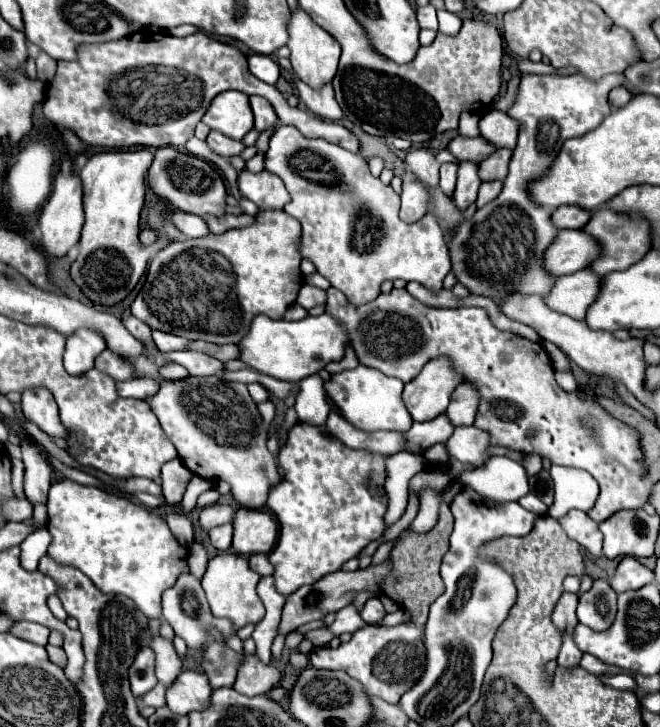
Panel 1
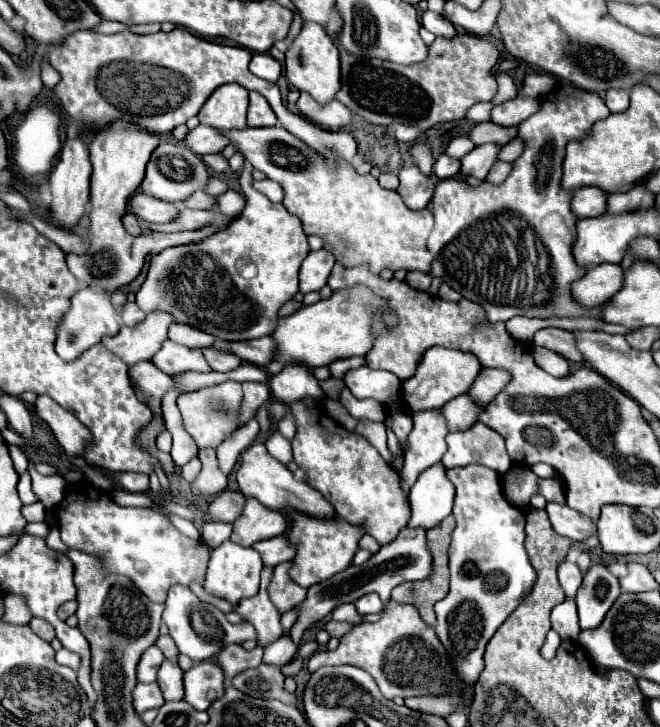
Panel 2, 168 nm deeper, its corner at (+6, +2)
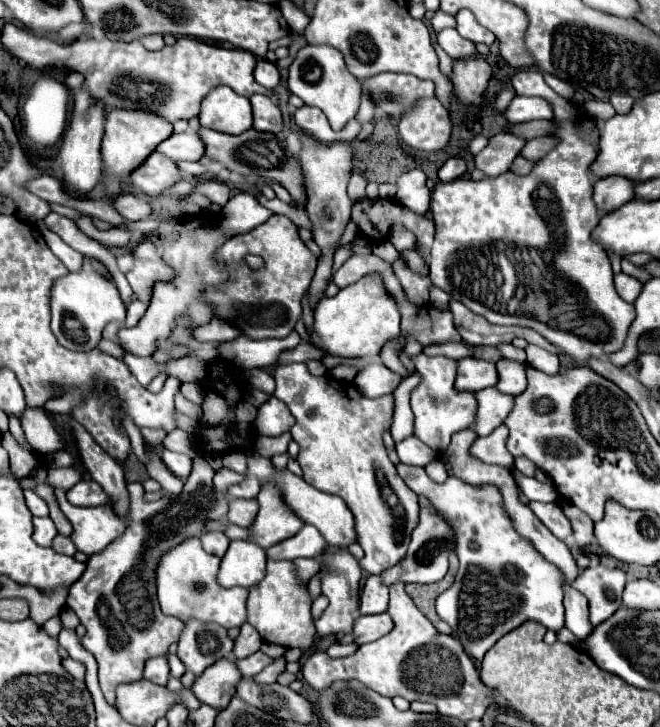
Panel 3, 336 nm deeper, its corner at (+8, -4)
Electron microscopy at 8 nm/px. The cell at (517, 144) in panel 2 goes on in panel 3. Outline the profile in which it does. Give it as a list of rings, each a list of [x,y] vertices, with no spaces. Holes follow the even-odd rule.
[[[551,136],[533,138],[533,140],[529,140],[529,142],[523,146],[523,150],[521,150],[519,156],[527,158],[527,160],[539,160],[539,158],[541,158],[543,154],[547,154],[553,146],[555,146],[555,140],[553,140]]]

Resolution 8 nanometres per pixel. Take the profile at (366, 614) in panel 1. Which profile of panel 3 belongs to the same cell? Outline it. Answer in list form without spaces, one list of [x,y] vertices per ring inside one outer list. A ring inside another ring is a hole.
[[[369,576],[361,590],[361,614],[381,614],[387,610],[389,588],[377,576]]]

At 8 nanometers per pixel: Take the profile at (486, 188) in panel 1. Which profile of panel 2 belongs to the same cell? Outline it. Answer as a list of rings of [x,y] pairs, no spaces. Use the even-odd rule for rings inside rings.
[[[499,160],[499,162],[495,164],[495,168],[491,168],[487,180],[489,180],[489,182],[495,182],[495,184],[501,184],[501,182],[509,176],[511,170],[513,170],[513,164],[511,164],[511,162],[501,162],[501,160]]]

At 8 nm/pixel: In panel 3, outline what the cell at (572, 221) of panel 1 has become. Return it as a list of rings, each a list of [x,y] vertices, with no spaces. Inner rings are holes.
[[[601,178],[593,184],[593,202],[601,214],[609,214],[633,198],[633,188],[627,178]]]

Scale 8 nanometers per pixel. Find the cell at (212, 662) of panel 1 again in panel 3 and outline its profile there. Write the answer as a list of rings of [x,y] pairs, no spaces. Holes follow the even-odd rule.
[[[255,652],[251,654],[249,658],[243,658],[243,660],[235,660],[239,672],[243,678],[253,678],[255,674],[259,674],[267,664],[271,662],[269,656],[265,656],[263,652]]]

